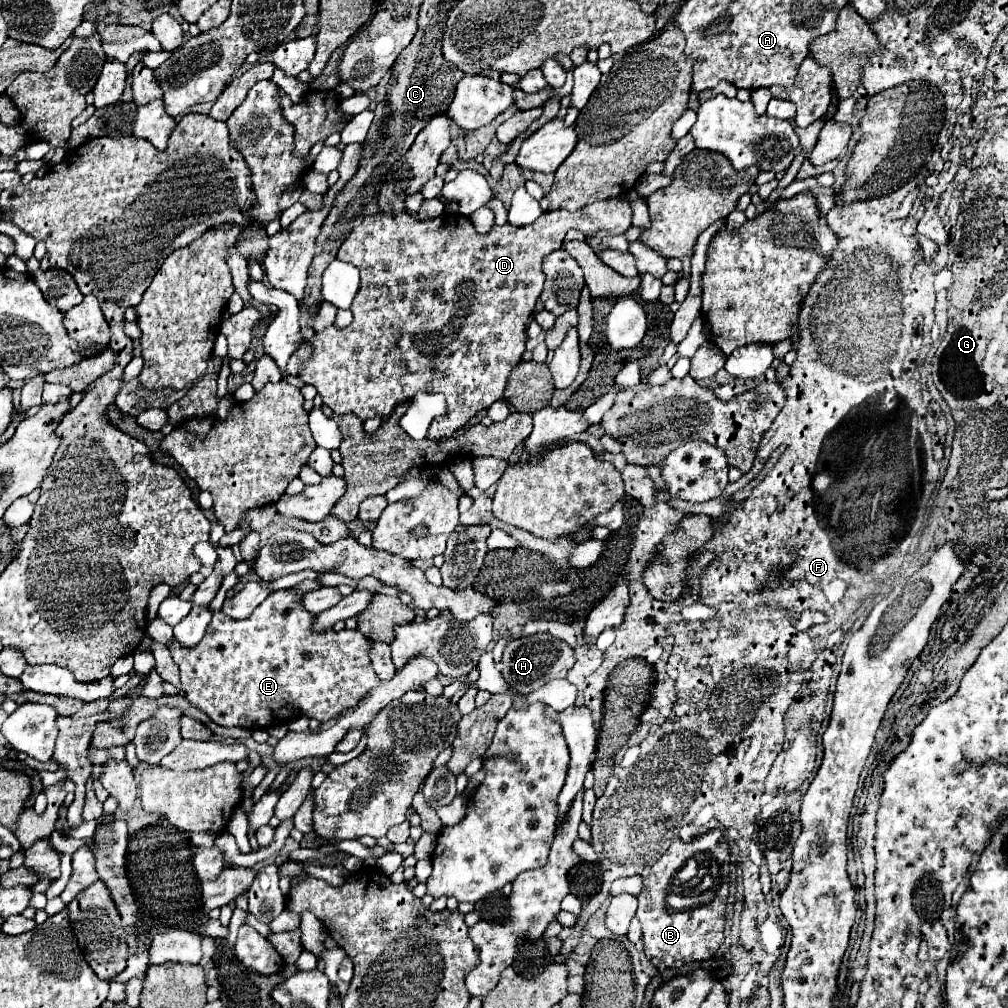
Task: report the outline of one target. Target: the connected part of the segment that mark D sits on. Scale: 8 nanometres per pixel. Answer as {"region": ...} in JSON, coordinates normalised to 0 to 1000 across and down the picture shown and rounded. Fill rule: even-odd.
{"region":[[[621,195],[589,199],[569,211],[544,209],[526,223],[510,225],[502,221],[488,225],[480,233],[472,231],[466,217],[456,211],[440,211],[425,219],[417,219],[405,209],[363,213],[335,249],[335,257],[353,263],[359,275],[357,289],[347,305],[351,318],[341,326],[325,324],[310,334],[312,350],[298,374],[313,384],[321,402],[331,410],[351,410],[359,418],[371,412],[385,414],[393,402],[407,398],[415,388],[438,390],[444,410],[429,417],[424,435],[446,434],[474,408],[484,406],[498,394],[506,368],[516,360],[522,346],[520,328],[540,283],[538,257],[556,247],[563,227],[573,227],[587,235],[595,229],[615,233],[625,223],[627,207]]]}

